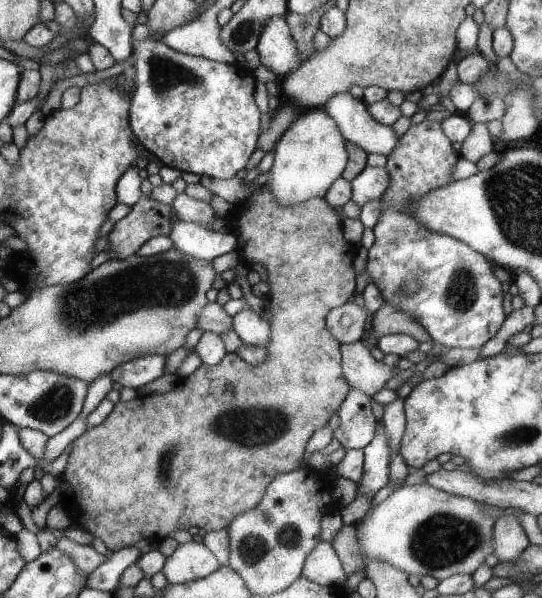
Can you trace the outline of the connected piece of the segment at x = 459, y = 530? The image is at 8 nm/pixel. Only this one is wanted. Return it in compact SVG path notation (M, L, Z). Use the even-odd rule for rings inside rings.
M430 484L402 485L380 502L366 518L366 524L357 529L357 541L362 555L367 560L380 559L398 567L406 574L417 574L420 578L428 575L437 581L453 574L469 574L485 562L488 554L493 552L493 526L495 520L486 509L470 497L459 497L434 488Z

